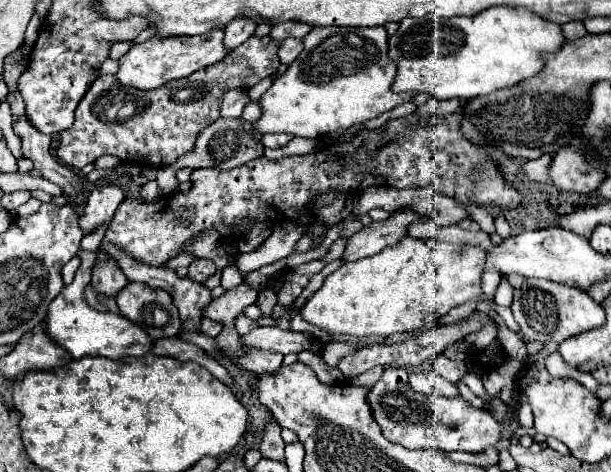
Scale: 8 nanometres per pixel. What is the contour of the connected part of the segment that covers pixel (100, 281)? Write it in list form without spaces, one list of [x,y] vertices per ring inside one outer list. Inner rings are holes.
[[[107,259],[105,263],[95,263],[95,267],[91,269],[93,277],[91,277],[91,285],[95,287],[95,291],[105,293],[109,297],[115,297],[117,291],[121,291],[121,287],[125,287],[129,281],[123,275],[123,271],[117,267],[115,259]]]

